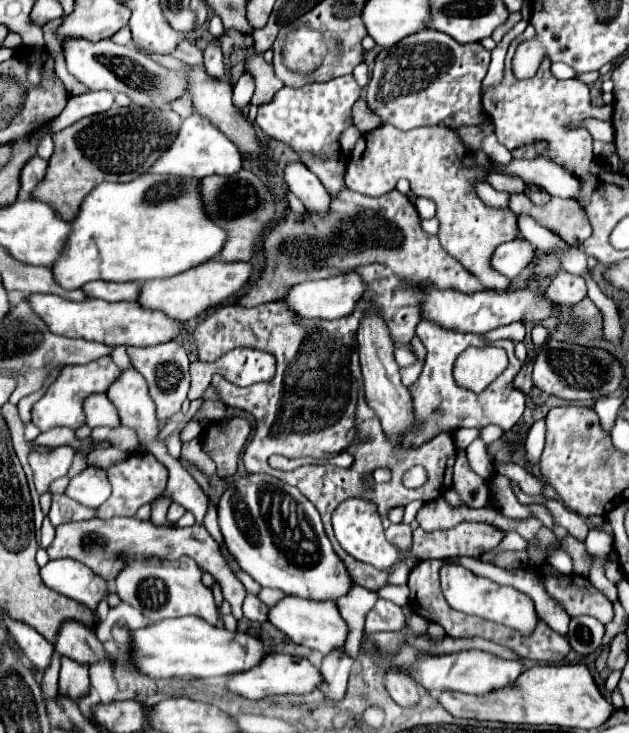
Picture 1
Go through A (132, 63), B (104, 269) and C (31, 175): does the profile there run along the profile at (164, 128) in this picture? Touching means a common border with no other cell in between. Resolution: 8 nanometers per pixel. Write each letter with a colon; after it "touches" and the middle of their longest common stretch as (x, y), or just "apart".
A: touches (149, 107)
B: touches (103, 182)
C: touches (42, 179)

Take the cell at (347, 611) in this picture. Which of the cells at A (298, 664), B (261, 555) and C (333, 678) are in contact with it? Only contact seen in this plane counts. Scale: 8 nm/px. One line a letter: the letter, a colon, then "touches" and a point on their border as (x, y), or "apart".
A: apart
B: touches (344, 594)
C: touches (348, 653)

